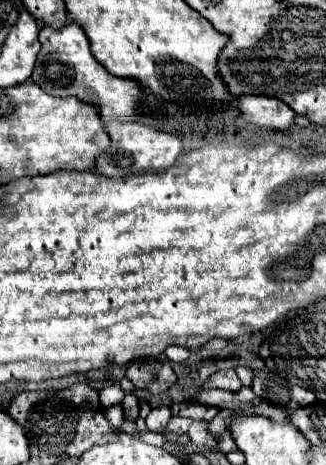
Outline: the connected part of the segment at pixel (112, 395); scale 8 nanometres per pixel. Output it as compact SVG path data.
M113 384L113 386L103 388L103 390L99 392L101 404L103 404L105 408L109 408L109 406L113 406L113 404L121 404L123 396L125 396L125 392L121 390L121 386L119 386L119 384Z

